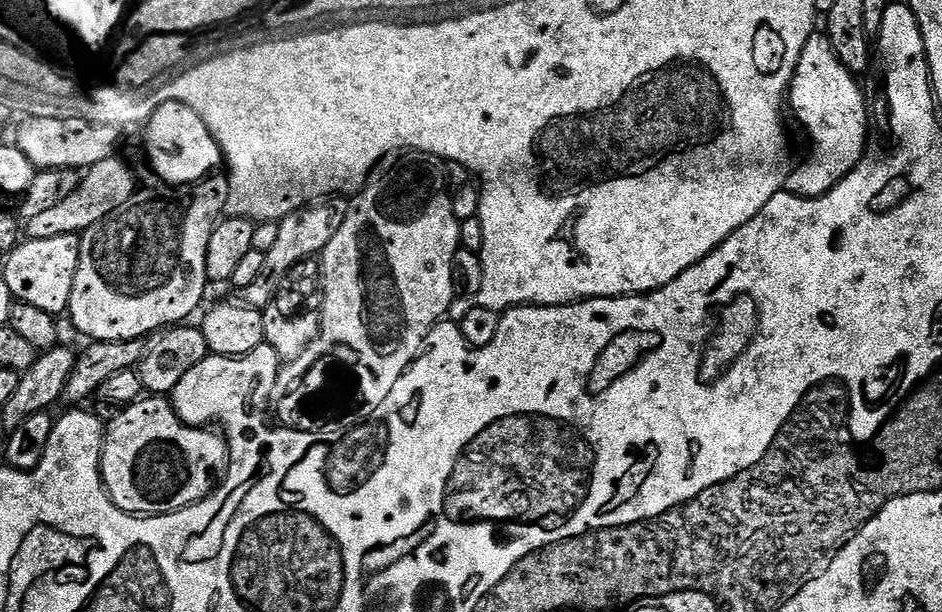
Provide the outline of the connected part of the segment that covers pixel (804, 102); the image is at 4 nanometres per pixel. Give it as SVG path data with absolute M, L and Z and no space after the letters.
M814 31L806 46L802 46L798 66L786 93L790 112L796 115L797 122L804 127L812 143L812 153L792 172L791 187L799 195L809 198L825 196L843 176L865 159L870 104L864 101L864 92L852 77L852 72L853 69L838 58L830 38L823 31Z

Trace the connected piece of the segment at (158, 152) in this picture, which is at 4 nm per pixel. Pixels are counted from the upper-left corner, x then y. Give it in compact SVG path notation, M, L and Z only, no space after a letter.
M166 102L146 121L148 141L144 148L152 168L168 186L191 186L203 181L207 172L222 164L222 153L213 129L188 104Z

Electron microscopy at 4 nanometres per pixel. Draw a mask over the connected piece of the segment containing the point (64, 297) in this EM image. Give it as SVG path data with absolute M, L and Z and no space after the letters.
M71 232L54 238L28 238L25 241L9 254L4 264L2 278L6 286L10 286L13 297L19 303L38 306L38 310L53 314L67 313L80 261L80 236Z

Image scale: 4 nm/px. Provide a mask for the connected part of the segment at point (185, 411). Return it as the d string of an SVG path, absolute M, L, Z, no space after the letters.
M267 343L259 344L244 356L217 356L209 354L194 366L172 389L170 403L176 416L189 427L207 425L207 420L218 420L240 411L249 400L259 394L276 376L276 367L282 364L279 353Z

